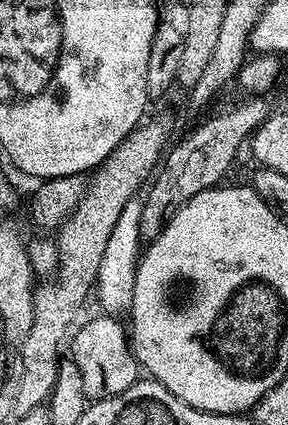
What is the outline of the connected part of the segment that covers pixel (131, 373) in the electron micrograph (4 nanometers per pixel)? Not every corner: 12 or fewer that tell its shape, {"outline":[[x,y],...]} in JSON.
{"outline":[[117,317],[84,320],[69,341],[84,395],[112,397],[140,380]]}

